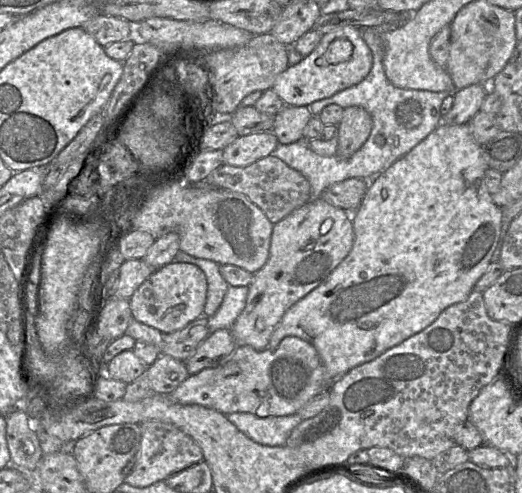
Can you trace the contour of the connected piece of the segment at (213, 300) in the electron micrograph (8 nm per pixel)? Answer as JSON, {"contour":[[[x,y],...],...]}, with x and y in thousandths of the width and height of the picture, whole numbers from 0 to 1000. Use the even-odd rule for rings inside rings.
{"contour":[[[343,509],[333,527],[372,535],[393,554],[397,604],[389,637],[397,643],[408,641],[420,627],[439,584],[437,574],[423,556],[421,538],[398,525],[370,521],[351,509]]]}

